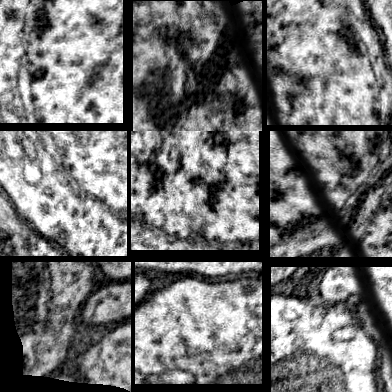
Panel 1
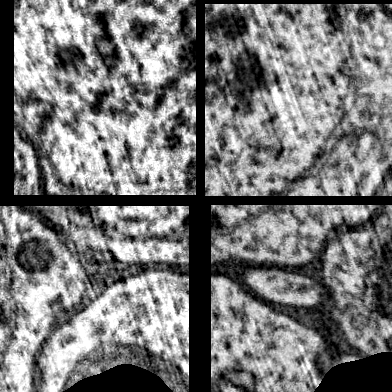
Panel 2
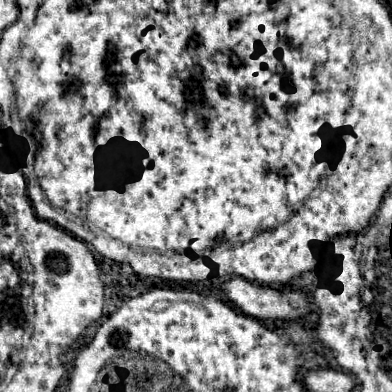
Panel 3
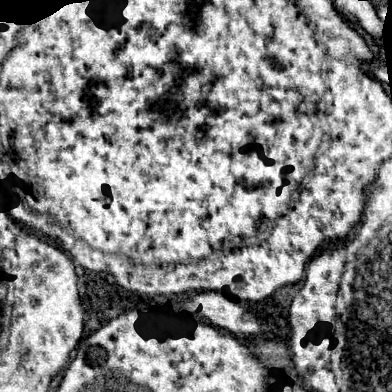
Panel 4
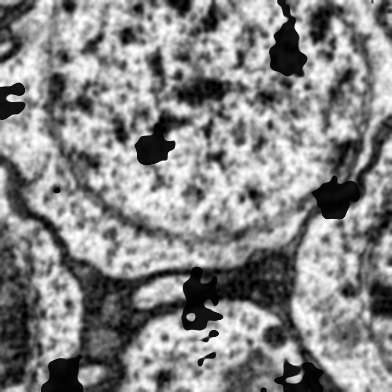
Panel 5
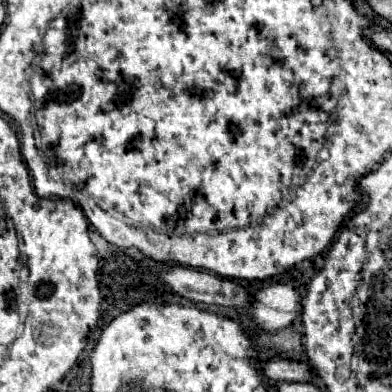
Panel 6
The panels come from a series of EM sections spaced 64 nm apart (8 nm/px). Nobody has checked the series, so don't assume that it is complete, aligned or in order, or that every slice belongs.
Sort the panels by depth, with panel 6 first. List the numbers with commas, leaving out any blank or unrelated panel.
6, 5, 4, 3, 2, 1

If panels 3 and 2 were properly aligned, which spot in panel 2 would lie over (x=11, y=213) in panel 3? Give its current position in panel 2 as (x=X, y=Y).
(x=22, y=187)

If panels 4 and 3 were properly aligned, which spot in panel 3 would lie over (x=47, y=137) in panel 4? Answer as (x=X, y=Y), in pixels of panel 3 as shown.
(x=72, y=121)

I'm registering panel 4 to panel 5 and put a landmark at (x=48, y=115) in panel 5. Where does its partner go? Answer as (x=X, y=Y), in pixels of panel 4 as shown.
(x=321, y=132)

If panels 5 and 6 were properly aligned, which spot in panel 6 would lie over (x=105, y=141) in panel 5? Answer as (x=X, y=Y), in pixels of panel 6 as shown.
(x=286, y=141)

